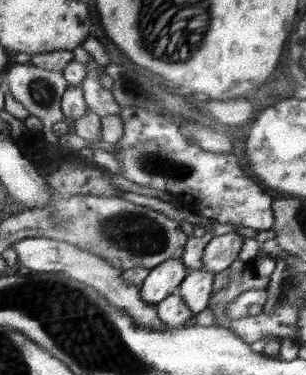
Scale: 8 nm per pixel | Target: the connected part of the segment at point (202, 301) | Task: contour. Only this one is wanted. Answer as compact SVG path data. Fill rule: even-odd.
M199 269L189 273L178 286L185 305L198 314L208 308L214 292L214 272Z

